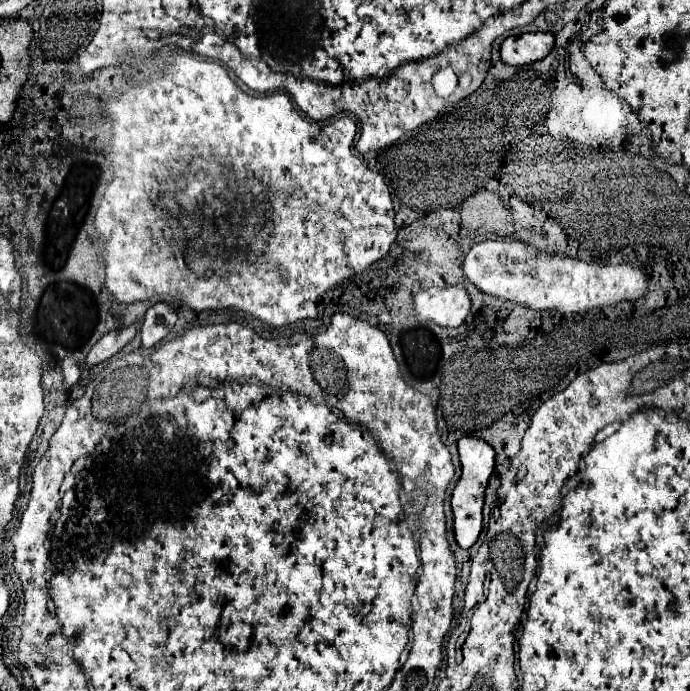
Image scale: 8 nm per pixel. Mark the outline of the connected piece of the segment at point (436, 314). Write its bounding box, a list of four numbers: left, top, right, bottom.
[414,285,470,327]

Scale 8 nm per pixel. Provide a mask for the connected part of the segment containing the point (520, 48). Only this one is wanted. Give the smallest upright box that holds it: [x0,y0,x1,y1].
[500,33,552,67]

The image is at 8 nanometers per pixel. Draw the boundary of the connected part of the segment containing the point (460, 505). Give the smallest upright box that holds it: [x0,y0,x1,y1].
[452,437,494,549]

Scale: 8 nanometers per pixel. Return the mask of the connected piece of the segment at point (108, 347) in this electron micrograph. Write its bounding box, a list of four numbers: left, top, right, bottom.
[84,325,136,367]

